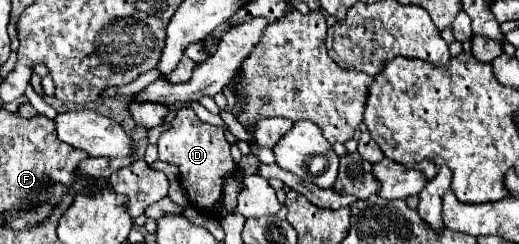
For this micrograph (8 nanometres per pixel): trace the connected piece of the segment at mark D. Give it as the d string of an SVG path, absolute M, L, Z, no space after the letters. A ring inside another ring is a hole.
M181 108L175 114L171 128L161 134L157 148L159 148L159 160L175 164L179 168L179 182L187 192L189 204L203 212L217 208L225 178L231 170L235 170L229 144L223 136L223 128L201 122L191 108Z

